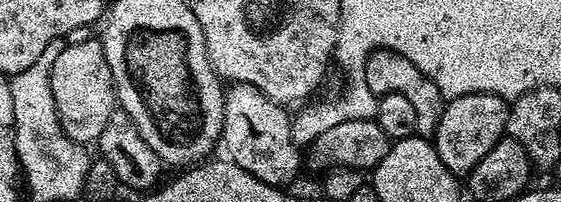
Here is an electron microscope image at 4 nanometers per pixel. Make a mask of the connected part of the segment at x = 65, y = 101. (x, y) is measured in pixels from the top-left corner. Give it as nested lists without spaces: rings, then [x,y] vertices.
[[[101,40],[73,41],[66,44],[52,65],[52,98],[68,139],[89,146],[97,142],[104,127],[108,127],[108,119],[116,108],[116,86]]]

